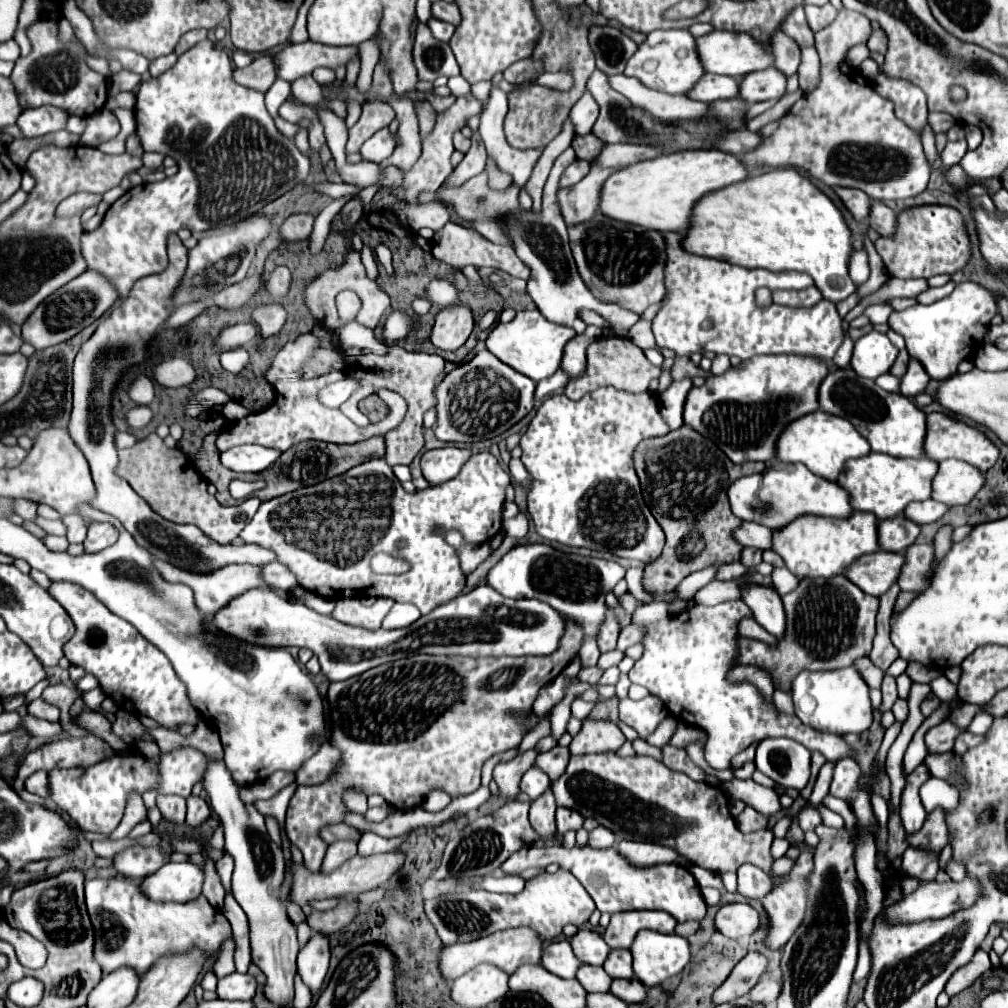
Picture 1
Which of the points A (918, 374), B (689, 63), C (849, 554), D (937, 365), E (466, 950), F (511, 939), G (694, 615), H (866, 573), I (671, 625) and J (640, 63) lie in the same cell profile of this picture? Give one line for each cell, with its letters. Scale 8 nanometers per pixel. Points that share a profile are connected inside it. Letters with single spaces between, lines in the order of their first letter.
A
B J
C
D
E F
G I
H

